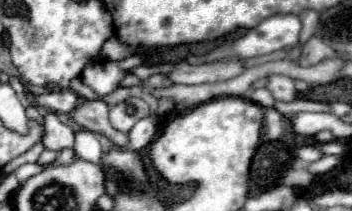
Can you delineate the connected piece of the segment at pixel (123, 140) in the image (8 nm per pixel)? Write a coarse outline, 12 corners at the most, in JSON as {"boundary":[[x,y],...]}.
{"boundary":[[81,101],[69,111],[79,129],[109,137],[117,147],[127,135],[109,123],[105,101]]}

